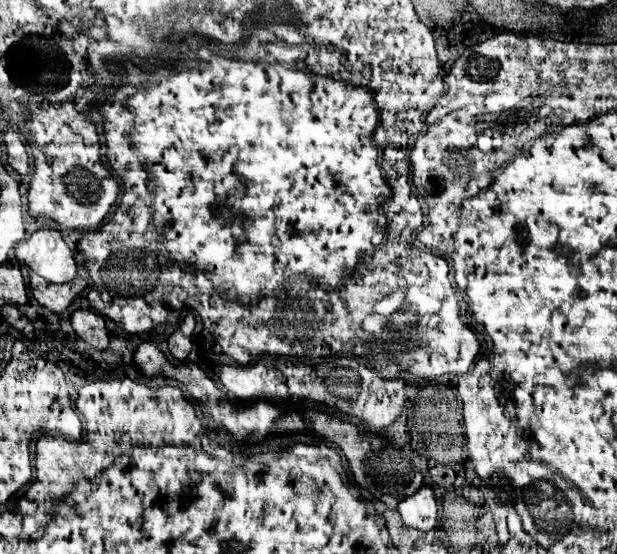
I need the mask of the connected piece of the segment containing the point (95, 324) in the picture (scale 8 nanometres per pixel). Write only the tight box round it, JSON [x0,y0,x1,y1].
[71,308,109,350]

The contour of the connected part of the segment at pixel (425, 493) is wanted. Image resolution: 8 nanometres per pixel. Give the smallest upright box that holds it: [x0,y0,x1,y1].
[397,486,437,532]

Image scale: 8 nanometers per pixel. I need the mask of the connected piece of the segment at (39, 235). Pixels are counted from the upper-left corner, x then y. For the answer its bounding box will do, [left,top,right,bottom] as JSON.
[15,228,77,282]

